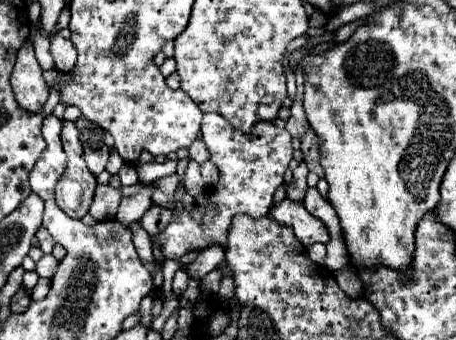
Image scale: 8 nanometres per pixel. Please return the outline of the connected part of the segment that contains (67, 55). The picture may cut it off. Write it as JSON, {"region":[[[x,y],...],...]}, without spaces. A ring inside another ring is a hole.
{"region":[[[52,35],[50,39],[52,47],[52,57],[54,57],[54,63],[56,63],[56,69],[58,71],[68,71],[70,67],[76,65],[76,57],[78,57],[78,51],[76,47],[70,43],[70,39],[64,39],[62,35]]]}

